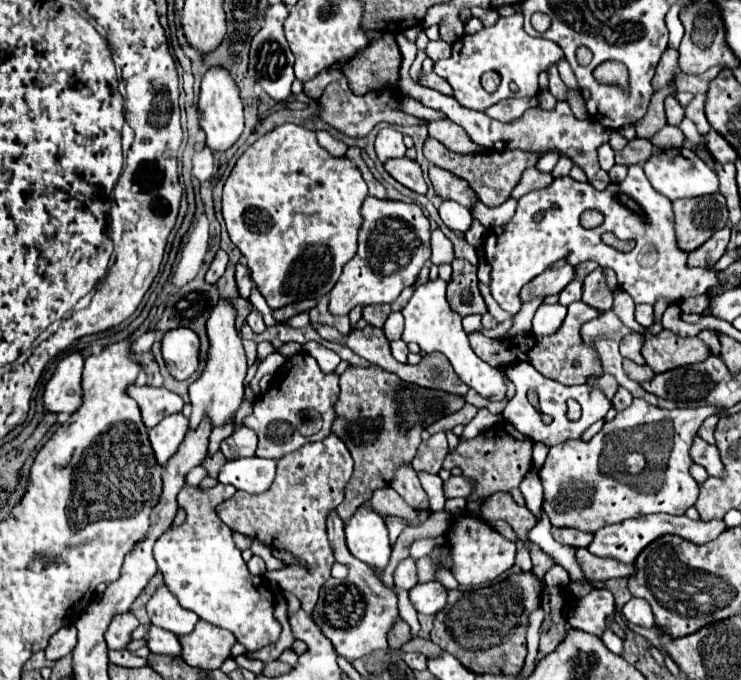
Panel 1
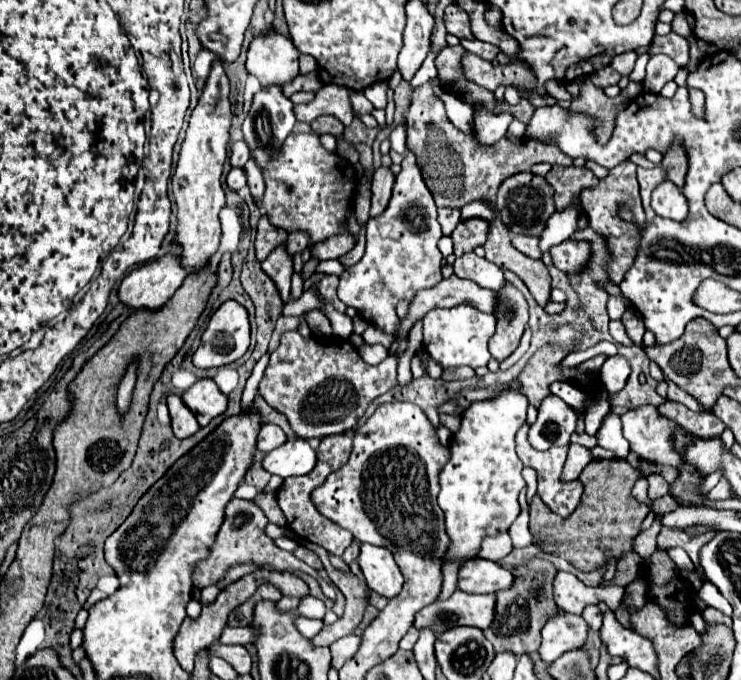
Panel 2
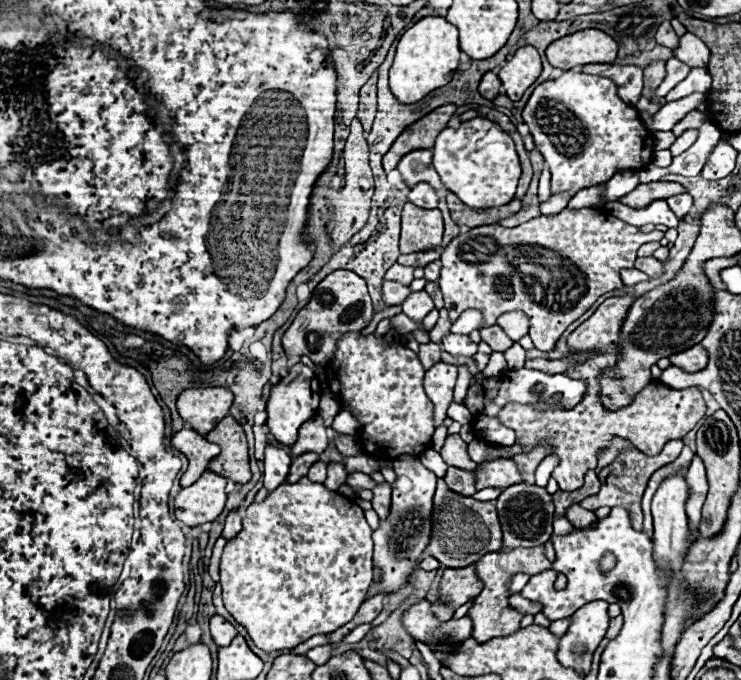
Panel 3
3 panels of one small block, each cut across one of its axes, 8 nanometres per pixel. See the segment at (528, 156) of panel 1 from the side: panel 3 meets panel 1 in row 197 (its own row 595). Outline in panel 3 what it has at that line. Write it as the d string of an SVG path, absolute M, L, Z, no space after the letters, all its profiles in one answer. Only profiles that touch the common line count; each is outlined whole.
M544 544L536 546L536 548L514 548L510 552L490 552L490 554L482 556L478 562L474 562L474 566L476 566L478 580L484 582L484 588L472 600L472 606L466 614L474 622L472 638L476 642L486 642L486 640L492 640L492 638L498 638L498 636L516 634L520 630L520 620L524 618L524 614L508 606L508 598L510 598L508 584L510 584L512 576L518 574L518 572L538 574L540 570L550 568L550 560L544 554Z

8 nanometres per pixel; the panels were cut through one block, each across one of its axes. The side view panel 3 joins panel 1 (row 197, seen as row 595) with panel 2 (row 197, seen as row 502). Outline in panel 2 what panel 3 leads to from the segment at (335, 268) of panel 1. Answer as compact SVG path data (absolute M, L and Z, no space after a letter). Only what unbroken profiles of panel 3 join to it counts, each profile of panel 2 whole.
M290 134L262 172L266 190L262 198L254 198L254 204L264 210L272 226L288 234L302 230L310 236L310 244L344 232L346 214L356 196L356 170L336 152L328 152L316 134Z

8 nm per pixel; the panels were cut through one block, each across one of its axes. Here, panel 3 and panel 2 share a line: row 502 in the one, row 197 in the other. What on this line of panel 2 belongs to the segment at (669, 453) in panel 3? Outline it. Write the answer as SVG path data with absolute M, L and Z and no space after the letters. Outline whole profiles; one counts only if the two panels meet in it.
M630 160L620 162L596 186L584 188L580 198L582 198L582 208L584 208L584 212L586 212L588 220L590 220L590 228L596 234L600 234L608 244L608 252L610 252L610 262L608 262L608 270L606 270L608 278L610 278L612 284L620 284L626 268L630 268L630 264L634 262L634 240L638 240L638 228L634 228L634 224L626 224L624 220L618 220L618 204L620 202L630 204L630 208L634 208L634 216L636 216L638 224L646 222L634 162L630 162Z

